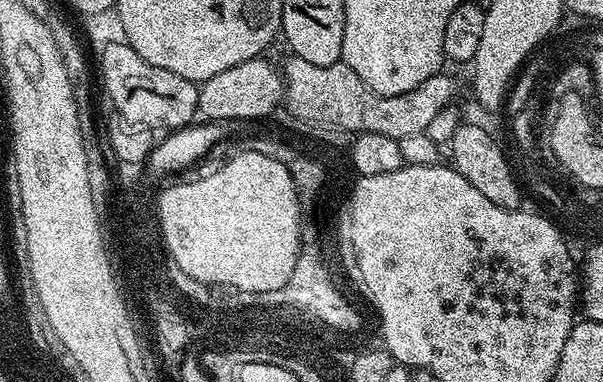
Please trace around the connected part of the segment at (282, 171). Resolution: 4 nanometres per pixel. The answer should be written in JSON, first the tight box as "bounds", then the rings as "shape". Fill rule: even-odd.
{"bounds":[162,152,301,291],"shape":[[[242,152],[228,164],[218,169],[216,173],[202,179],[204,183],[195,183],[193,186],[177,188],[169,191],[162,200],[162,221],[164,230],[168,231],[170,257],[174,259],[180,269],[190,277],[202,283],[219,284],[221,287],[233,288],[238,291],[266,291],[281,289],[290,281],[290,273],[294,273],[296,259],[300,255],[300,225],[301,206],[297,195],[296,185],[289,171],[289,164],[279,163],[263,156],[258,152]]]}

